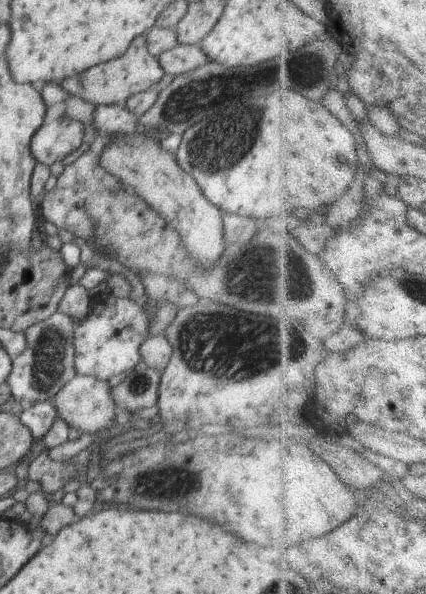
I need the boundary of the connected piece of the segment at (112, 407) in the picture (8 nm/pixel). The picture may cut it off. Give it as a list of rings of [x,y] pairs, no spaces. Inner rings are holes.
[[[77,374],[55,395],[53,402],[57,415],[64,419],[69,427],[74,427],[81,433],[100,433],[118,424],[114,417],[119,414],[119,409],[110,395],[108,381]]]

